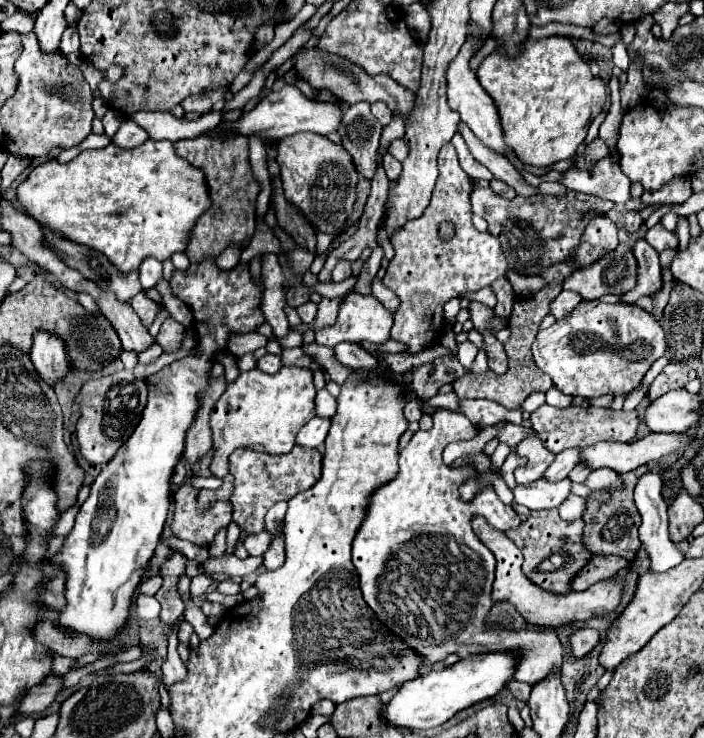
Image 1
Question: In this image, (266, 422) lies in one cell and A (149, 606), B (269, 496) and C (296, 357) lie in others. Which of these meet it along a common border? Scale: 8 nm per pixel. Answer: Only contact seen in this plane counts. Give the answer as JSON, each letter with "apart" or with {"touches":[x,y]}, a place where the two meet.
{"A":"apart","B":{"touches":[257,451]},"C":{"touches":[299,366]}}

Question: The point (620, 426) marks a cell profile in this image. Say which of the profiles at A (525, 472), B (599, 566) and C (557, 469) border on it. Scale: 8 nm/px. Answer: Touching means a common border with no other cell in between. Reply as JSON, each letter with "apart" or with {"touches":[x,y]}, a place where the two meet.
{"A":{"touches":[545,446]},"B":"apart","C":{"touches":[569,447]}}

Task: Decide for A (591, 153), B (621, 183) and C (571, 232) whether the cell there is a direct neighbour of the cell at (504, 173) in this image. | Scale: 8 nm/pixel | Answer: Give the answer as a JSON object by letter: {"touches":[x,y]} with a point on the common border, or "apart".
{"A":"apart","B":{"touches":[520,172]},"C":{"touches":[527,196]}}

